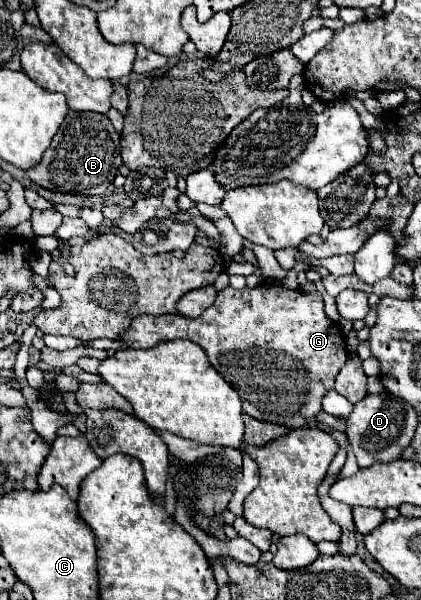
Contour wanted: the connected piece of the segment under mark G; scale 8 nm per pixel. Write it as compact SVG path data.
M272 282L242 290L226 286L218 292L212 308L208 308L200 318L186 318L180 314L140 316L120 336L120 340L128 348L152 348L160 342L178 338L190 340L206 352L210 364L224 376L224 380L230 382L230 386L242 398L244 414L288 428L300 428L306 426L308 420L314 420L314 416L322 410L322 396L334 388L334 378L348 358L346 342L338 326L324 314L322 296L318 292L306 294L298 290L288 290L282 284Z

